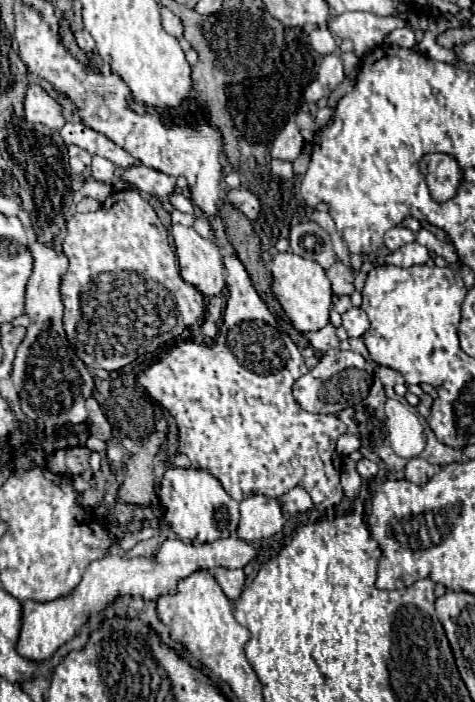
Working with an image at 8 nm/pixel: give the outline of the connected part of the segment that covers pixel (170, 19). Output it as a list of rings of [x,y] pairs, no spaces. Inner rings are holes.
[[[161,8],[161,20],[163,20],[163,28],[169,34],[173,34],[175,38],[183,36],[183,24],[181,24],[181,20],[169,8]]]

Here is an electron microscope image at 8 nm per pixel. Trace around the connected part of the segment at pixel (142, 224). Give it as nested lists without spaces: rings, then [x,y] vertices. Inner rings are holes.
[[[137,190],[113,192],[113,194],[107,198],[105,206],[101,206],[97,212],[75,214],[73,218],[69,218],[69,222],[67,222],[67,236],[65,236],[65,240],[63,240],[63,254],[69,258],[69,268],[67,268],[67,272],[65,272],[63,280],[61,280],[61,288],[59,288],[63,306],[65,306],[65,314],[63,314],[63,316],[65,316],[65,332],[67,332],[67,340],[69,340],[69,344],[73,346],[75,354],[85,362],[87,368],[95,368],[95,370],[97,370],[97,368],[103,368],[103,370],[109,370],[109,372],[111,372],[111,370],[119,370],[119,368],[131,364],[131,362],[137,358],[137,348],[139,348],[139,346],[147,346],[147,352],[153,352],[153,350],[157,350],[159,346],[163,346],[165,342],[177,338],[187,326],[199,322],[199,320],[205,316],[203,294],[201,294],[195,286],[191,286],[191,284],[187,284],[185,280],[181,280],[181,276],[179,276],[179,262],[177,262],[177,258],[173,256],[173,250],[171,250],[171,246],[169,246],[167,230],[165,230],[165,226],[161,224],[161,220],[157,218],[157,214],[155,214],[155,210],[151,208],[151,204],[149,204],[147,200],[143,200]],[[83,290],[85,290],[85,316],[83,316],[83,308],[81,308],[81,292],[83,292]],[[145,306],[153,306],[153,312],[147,312]]]

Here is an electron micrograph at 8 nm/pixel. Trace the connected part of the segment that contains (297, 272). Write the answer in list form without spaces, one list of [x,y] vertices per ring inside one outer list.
[[[279,252],[273,258],[273,294],[281,302],[285,314],[293,322],[295,330],[299,332],[313,332],[321,330],[329,322],[329,310],[331,310],[331,282],[325,274],[325,270],[315,262],[301,258],[293,252]]]

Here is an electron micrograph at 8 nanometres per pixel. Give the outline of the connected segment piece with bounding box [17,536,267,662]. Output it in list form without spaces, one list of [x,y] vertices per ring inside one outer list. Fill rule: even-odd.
[[[229,536],[219,538],[211,544],[185,544],[181,540],[165,540],[159,552],[151,558],[123,558],[119,554],[105,554],[103,558],[89,564],[87,572],[79,586],[69,594],[51,602],[23,602],[23,628],[19,636],[17,650],[23,658],[29,660],[49,660],[53,652],[69,642],[93,616],[103,612],[117,596],[141,596],[143,600],[157,600],[165,594],[177,594],[179,580],[191,576],[197,570],[213,570],[213,568],[245,568],[255,562],[267,550],[261,546],[253,546],[243,542],[241,538]]]

